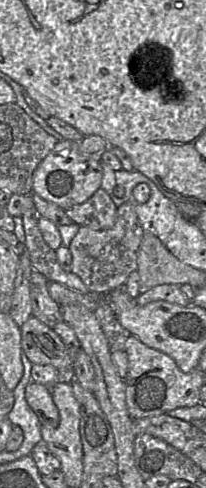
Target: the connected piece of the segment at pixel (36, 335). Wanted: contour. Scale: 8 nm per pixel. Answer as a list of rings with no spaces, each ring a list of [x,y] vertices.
[[[35,316],[21,327],[21,347],[33,364],[52,365],[60,371],[71,371],[74,358],[60,336]]]

